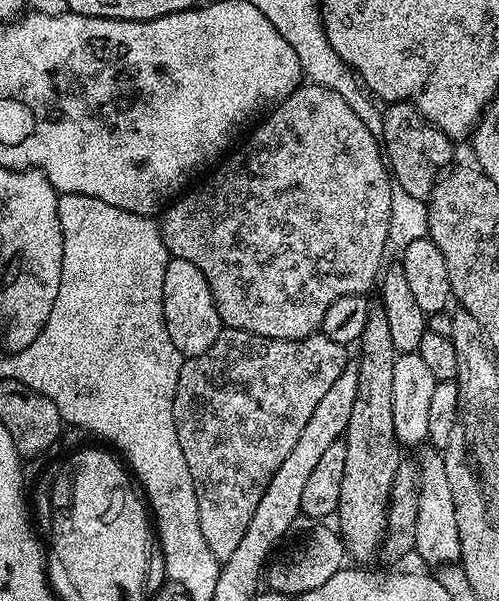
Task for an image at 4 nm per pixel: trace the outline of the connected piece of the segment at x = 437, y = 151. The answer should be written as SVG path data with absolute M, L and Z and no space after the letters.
M391 102L382 109L383 114L383 135L381 137L381 147L385 153L385 159L389 165L389 171L394 183L398 187L404 188L413 198L426 201L435 188L440 176L444 175L452 167L455 152L453 142L446 136L440 128L433 126L423 117L419 111L406 102Z

